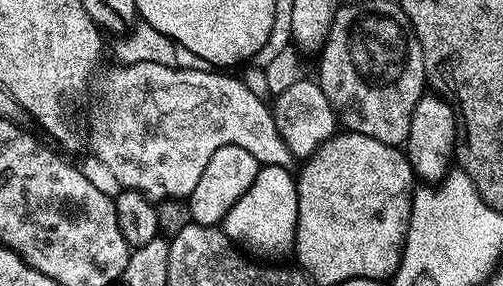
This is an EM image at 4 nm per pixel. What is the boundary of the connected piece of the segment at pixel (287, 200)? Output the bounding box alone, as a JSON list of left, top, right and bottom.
[222,166,298,261]

